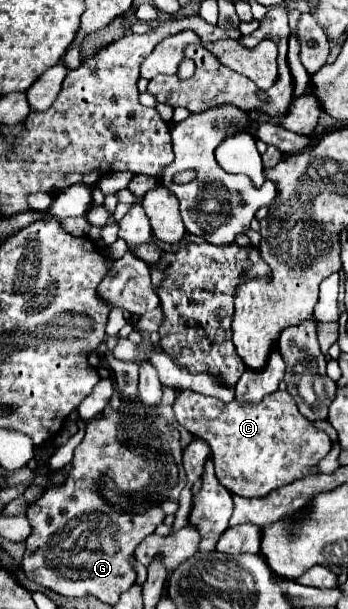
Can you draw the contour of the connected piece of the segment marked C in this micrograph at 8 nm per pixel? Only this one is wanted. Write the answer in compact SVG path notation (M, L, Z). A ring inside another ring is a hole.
M178 391L176 401L172 405L176 421L186 427L192 435L204 439L212 449L212 461L216 465L218 481L230 491L240 497L264 497L266 493L288 485L300 479L310 467L314 467L320 459L324 459L330 451L330 437L322 435L296 407L292 395L288 391L274 391L258 405L248 405L246 401L230 401L224 403L218 397L204 397L202 393Z

